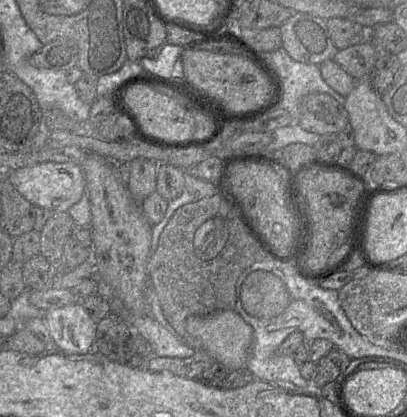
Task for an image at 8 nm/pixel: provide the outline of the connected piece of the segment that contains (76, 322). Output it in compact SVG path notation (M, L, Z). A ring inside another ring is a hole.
M81 301L44 312L44 321L59 348L73 354L85 354L92 350L97 340L97 324Z

